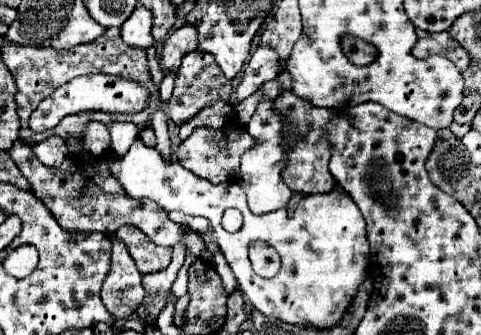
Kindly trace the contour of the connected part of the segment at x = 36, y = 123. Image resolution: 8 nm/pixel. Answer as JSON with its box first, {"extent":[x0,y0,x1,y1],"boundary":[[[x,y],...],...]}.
{"extent":[30,73,148,132],"boundary":[[[104,73],[92,74],[92,77],[82,75],[82,77],[76,77],[76,79],[68,81],[66,85],[58,87],[50,97],[44,99],[32,112],[30,127],[35,132],[42,132],[44,129],[56,127],[64,115],[78,113],[78,111],[88,111],[88,109],[134,113],[134,111],[140,111],[146,105],[146,101],[148,101],[148,89],[144,89],[144,87],[140,87],[140,85],[128,81],[128,79],[120,79],[120,77],[104,75]]]}

